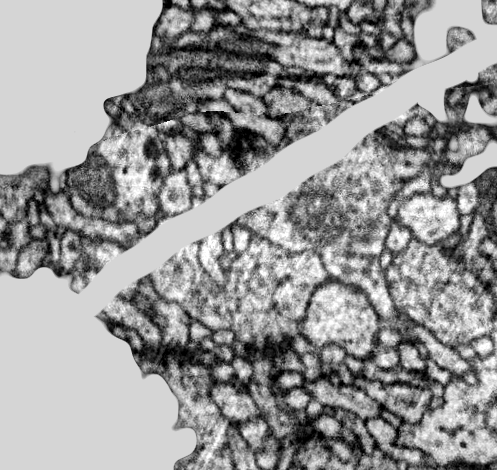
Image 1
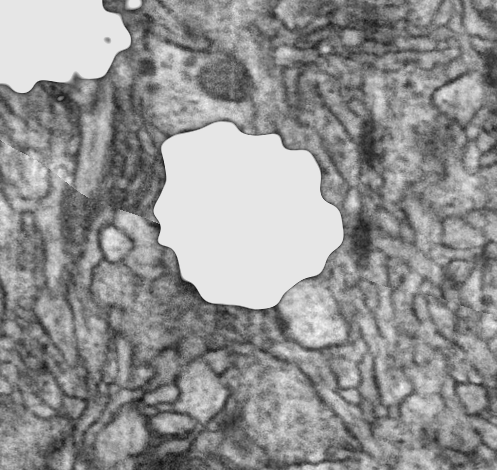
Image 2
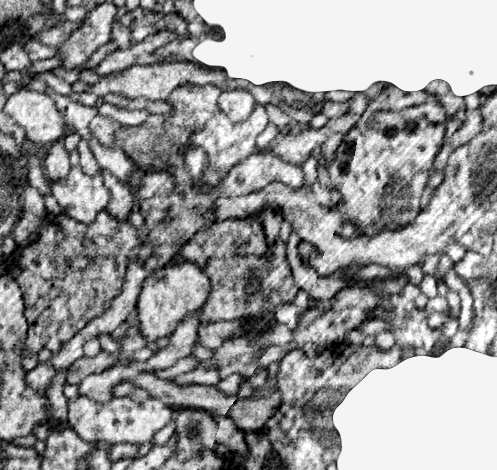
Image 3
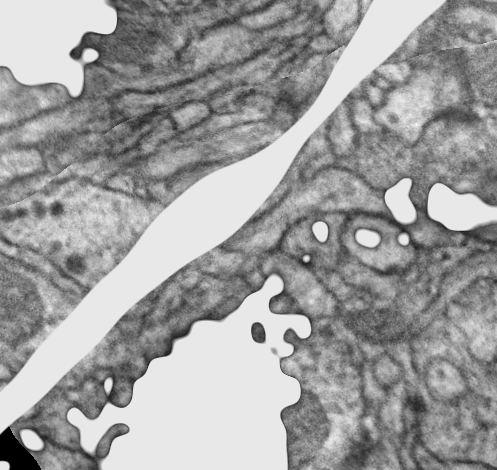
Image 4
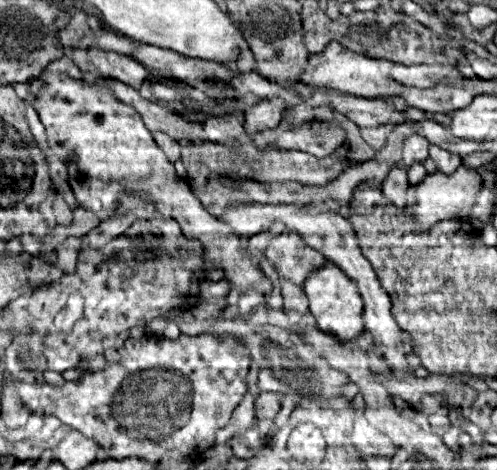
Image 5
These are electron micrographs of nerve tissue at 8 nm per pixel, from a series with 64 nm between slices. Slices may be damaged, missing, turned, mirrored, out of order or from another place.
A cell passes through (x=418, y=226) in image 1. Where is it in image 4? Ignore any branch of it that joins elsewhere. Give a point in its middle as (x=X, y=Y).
(x=413, y=105)

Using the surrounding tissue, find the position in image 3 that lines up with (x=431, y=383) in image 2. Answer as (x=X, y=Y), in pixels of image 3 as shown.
(x=109, y=426)

